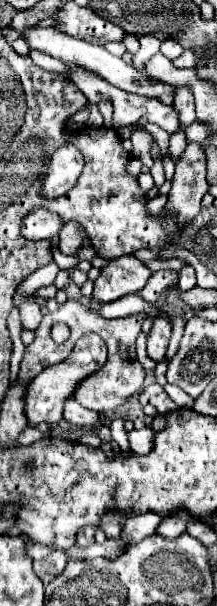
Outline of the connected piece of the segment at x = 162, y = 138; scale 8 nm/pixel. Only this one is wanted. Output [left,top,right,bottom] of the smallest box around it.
[132,124,170,160]

